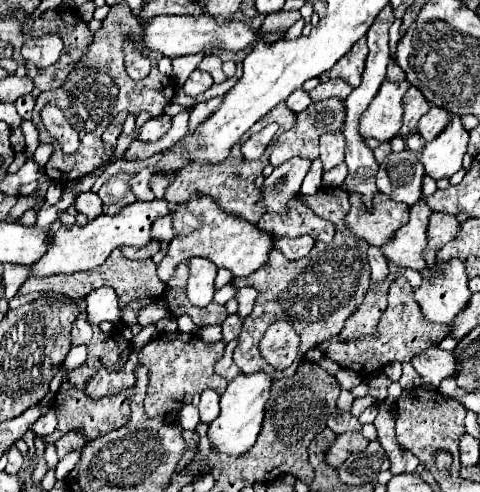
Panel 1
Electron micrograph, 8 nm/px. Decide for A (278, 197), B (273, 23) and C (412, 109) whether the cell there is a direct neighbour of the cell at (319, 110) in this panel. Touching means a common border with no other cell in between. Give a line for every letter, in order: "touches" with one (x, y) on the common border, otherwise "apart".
A: touches (293, 157)
B: apart
C: apart

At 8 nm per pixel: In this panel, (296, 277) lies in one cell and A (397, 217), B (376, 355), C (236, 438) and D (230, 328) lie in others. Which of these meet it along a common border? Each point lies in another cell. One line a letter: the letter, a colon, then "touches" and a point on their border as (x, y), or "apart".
A: touches (349, 226)
B: touches (328, 338)
C: touches (254, 371)
D: touches (241, 328)

